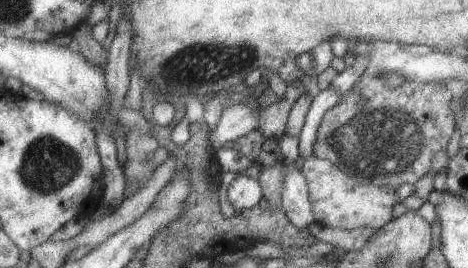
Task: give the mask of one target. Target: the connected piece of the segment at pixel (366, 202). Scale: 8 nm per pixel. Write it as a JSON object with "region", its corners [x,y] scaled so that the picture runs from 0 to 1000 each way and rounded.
{"region":[[[662,582],[650,597],[641,642],[650,653],[675,832],[720,854],[759,854],[784,843],[810,854],[838,821],[838,769],[846,757],[844,701],[806,698],[788,675],[765,672],[726,642],[703,597]]]}

